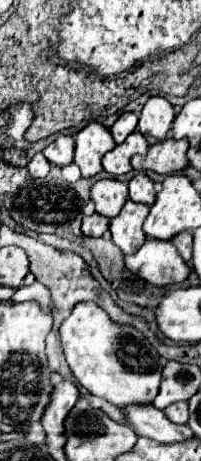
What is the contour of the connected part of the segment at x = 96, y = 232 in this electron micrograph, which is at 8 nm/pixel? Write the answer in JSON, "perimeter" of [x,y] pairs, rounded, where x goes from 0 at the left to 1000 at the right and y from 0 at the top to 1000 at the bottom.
{"perimeter":[[[463,462],[463,466],[433,466],[413,471],[413,488],[403,488],[403,501],[443,514],[502,514],[522,510],[522,501],[542,497],[542,475],[493,466],[493,462]]]}

